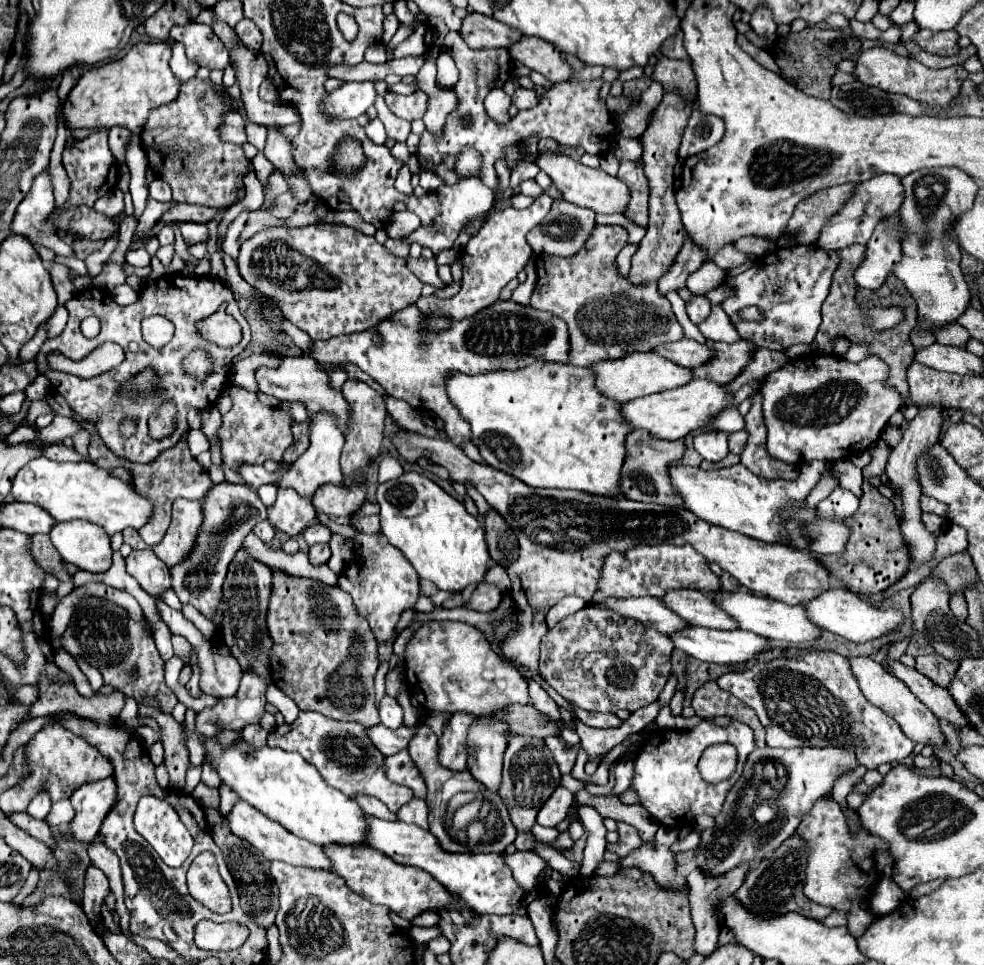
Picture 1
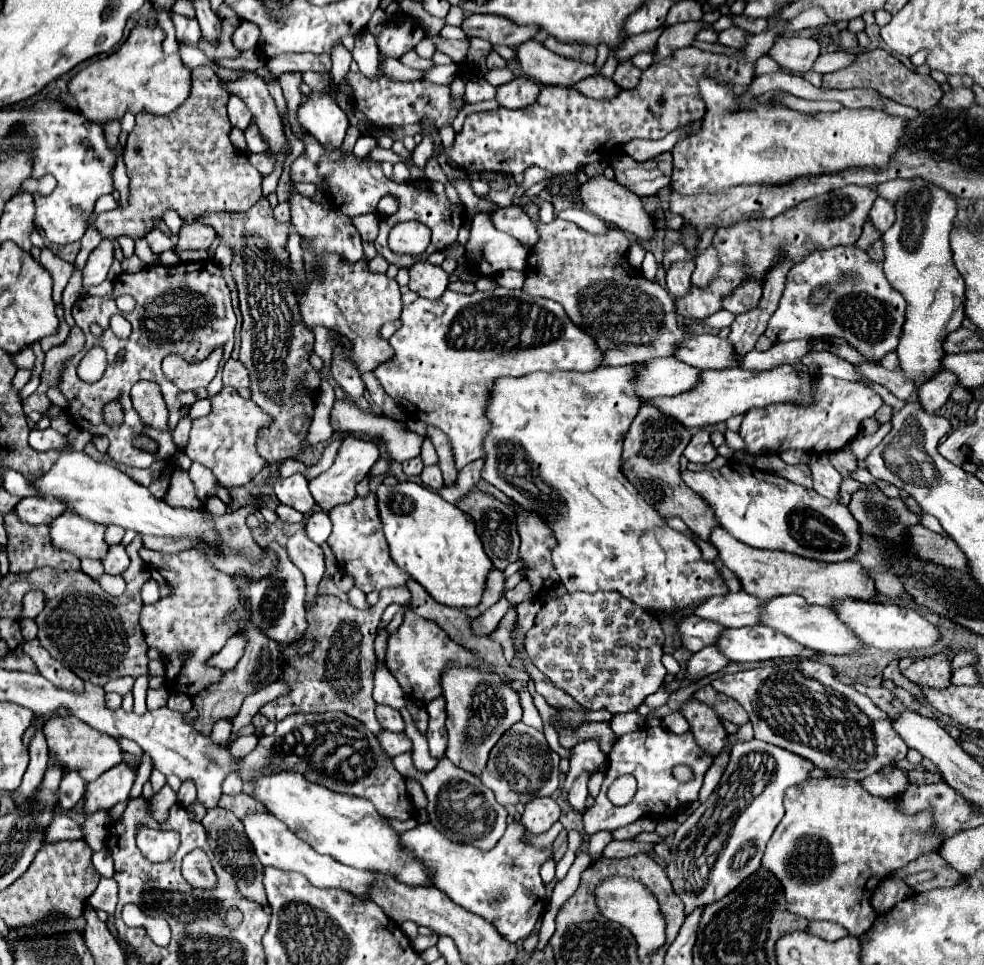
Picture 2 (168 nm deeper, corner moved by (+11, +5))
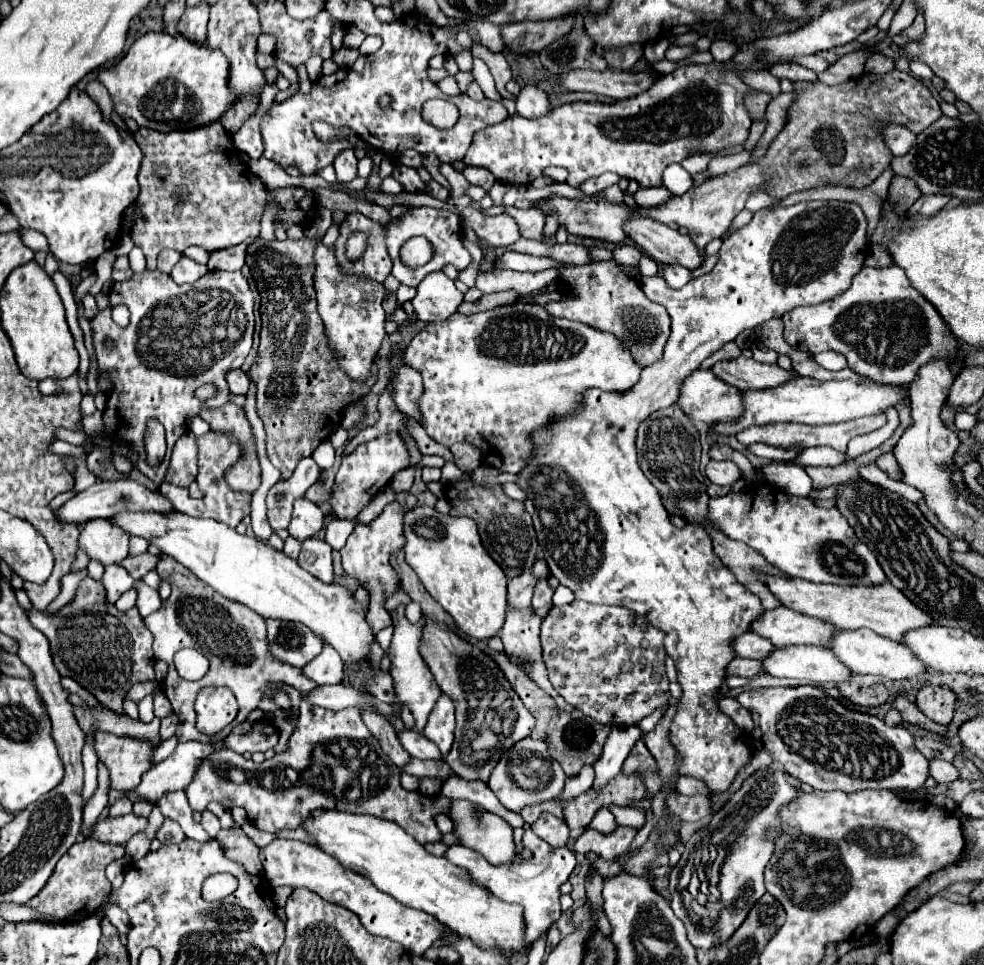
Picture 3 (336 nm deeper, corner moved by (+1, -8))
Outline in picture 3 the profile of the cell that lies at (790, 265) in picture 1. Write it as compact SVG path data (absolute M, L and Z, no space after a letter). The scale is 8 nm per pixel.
M886 266L886 268L862 268L854 280L852 286L838 296L836 300L828 300L824 304L816 306L800 306L782 318L784 322L784 338L786 342L802 352L818 354L826 350L834 350L846 356L850 370L856 372L862 378L868 378L872 382L882 384L894 384L894 386L908 386L922 364L928 364L930 360L946 360L952 364L952 360L958 354L958 340L950 334L950 328L942 320L942 316L934 310L934 306L918 296L918 292L910 286L906 274L898 266Z

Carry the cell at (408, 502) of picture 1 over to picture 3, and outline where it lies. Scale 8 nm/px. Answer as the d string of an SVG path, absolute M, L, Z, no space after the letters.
M418 506L404 516L406 562L418 574L430 596L454 618L456 628L474 640L490 640L506 620L506 574L484 550L476 524L470 518L438 514L430 506Z

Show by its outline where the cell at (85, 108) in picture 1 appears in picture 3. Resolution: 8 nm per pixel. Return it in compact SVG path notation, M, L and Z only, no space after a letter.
M146 32L130 46L126 56L118 60L118 72L102 70L98 74L98 80L108 88L114 108L120 116L134 116L144 100L144 126L158 132L172 132L204 128L206 124L214 124L214 120L220 120L220 116L228 112L238 96L230 92L226 76L230 76L230 64L226 64L226 56L222 56L222 52L214 52L212 48L206 48L206 44L192 42L182 34L170 36L166 32Z

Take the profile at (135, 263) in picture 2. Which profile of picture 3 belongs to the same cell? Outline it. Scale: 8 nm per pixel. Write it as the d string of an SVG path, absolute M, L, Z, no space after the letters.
M218 122L198 130L168 134L150 128L138 128L134 132L134 138L144 154L144 160L138 170L140 196L134 208L136 220L132 228L132 240L144 250L147 270L156 268L158 252L163 248L176 248L178 252L184 252L184 248L188 246L200 246L208 252L214 252L220 248L236 246L248 238L258 238L266 186L256 174L250 172L246 162L234 150L232 136Z

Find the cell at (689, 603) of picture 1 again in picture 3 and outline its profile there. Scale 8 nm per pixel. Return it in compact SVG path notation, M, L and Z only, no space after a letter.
M776 608L766 610L762 618L758 618L752 628L752 632L768 638L776 646L792 646L792 644L808 644L808 646L830 646L830 636L834 630L838 630L834 624L828 624L824 620L802 616L800 612L794 612L790 608Z

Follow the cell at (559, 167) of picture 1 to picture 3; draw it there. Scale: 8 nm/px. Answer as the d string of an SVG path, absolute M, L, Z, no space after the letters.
M632 218L626 222L626 234L652 260L662 264L676 262L690 270L696 270L704 264L704 258L692 240L678 230L668 228L666 224L658 224L650 218Z

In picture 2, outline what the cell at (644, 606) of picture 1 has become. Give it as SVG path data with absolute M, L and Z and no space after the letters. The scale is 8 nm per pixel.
M682 615L676 619L676 627L680 633L680 643L688 649L688 651L700 651L702 647L712 645L718 635L722 633L722 625L700 619L696 615Z

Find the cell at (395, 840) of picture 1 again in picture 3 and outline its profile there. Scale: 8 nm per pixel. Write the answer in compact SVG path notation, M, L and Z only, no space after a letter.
M531 829L525 831L522 844L531 851L532 858L520 862L512 860L510 864L500 864L500 866L492 866L490 862L486 862L486 858L480 852L474 852L466 846L450 846L444 856L456 866L466 868L472 880L488 888L496 898L510 904L522 904L524 918L526 918L526 940L534 942L542 932L546 932L560 918L560 886L572 874L576 866L576 858L574 852L568 850L566 846L552 848L550 844L540 840Z

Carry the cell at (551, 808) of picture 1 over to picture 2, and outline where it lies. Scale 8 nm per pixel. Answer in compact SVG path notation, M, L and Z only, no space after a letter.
M538 797L526 803L526 811L522 815L522 823L530 833L548 831L560 817L560 807L552 797Z

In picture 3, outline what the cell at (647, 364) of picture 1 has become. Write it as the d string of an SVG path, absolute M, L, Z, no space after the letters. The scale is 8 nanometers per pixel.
M698 370L690 374L682 384L678 404L684 414L706 422L708 426L738 420L744 412L742 390L714 376L712 370Z

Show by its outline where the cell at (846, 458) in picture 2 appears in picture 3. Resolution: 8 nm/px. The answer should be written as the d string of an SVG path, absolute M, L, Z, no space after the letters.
M882 454L876 462L888 474L888 478L898 480L898 482L902 480L902 472L898 472L898 462L894 460L894 454Z

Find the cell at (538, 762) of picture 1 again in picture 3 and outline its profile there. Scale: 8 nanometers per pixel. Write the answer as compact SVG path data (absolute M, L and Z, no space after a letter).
M532 738L520 740L518 744L514 744L514 748L506 750L502 754L502 760L496 764L496 768L488 780L488 788L496 794L496 798L508 810L518 812L526 804L538 804L538 802L554 800L560 796L566 774L562 772L562 766L556 760L548 758L546 754L548 754L546 742L532 740Z

